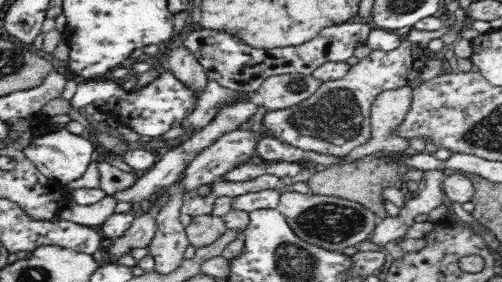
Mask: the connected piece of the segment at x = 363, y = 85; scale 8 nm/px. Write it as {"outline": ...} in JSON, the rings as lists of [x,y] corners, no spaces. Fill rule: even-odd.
{"outline":[[[403,36],[399,46],[395,50],[387,52],[371,50],[366,57],[359,59],[356,64],[350,66],[343,78],[335,81],[321,82],[319,88],[309,98],[301,100],[299,104],[283,108],[283,110],[264,109],[256,118],[257,123],[260,124],[258,130],[263,130],[265,133],[271,132],[268,136],[279,139],[279,141],[286,145],[291,145],[306,153],[319,153],[343,158],[351,150],[364,145],[371,138],[371,121],[369,121],[369,116],[371,114],[371,106],[377,95],[388,90],[397,90],[408,86],[409,82],[419,76],[425,66],[426,60],[424,48],[411,44]]]}

